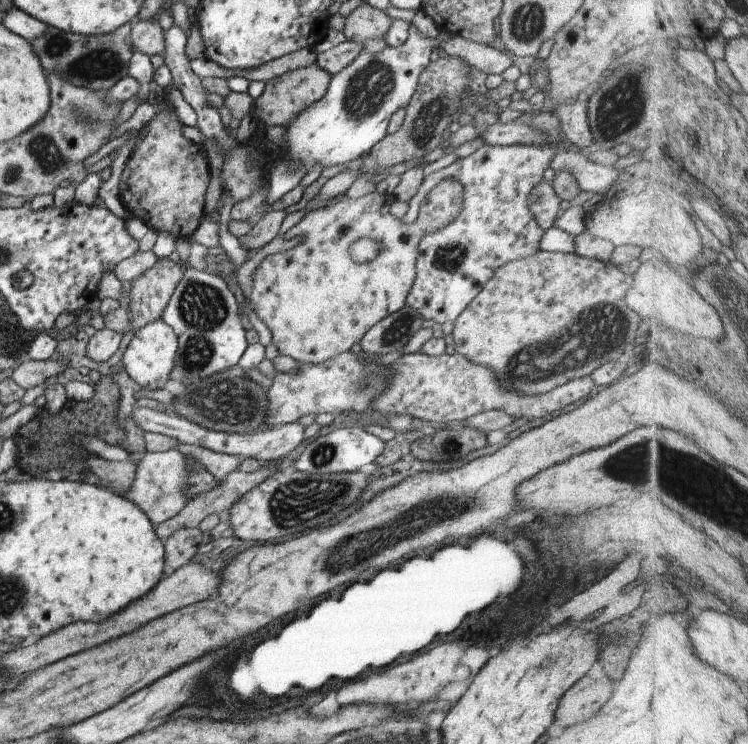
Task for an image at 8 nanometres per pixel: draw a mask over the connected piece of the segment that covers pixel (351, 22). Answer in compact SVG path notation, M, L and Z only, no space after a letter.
M363 1L344 18L342 33L347 41L359 44L369 39L383 39L390 20L383 10Z

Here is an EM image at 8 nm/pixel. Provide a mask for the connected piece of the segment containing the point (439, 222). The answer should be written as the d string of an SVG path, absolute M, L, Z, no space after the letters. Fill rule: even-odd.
M453 177L439 181L421 201L418 217L412 224L404 224L389 213L393 197L385 193L373 191L356 199L339 196L307 213L299 223L284 232L285 240L301 240L284 252L269 252L259 262L247 296L251 310L271 333L270 341L278 354L303 365L325 363L358 343L370 326L403 307L416 276L418 242L427 232L437 231L454 222L464 204L463 189L463 185ZM358 238L374 240L379 247L373 260L360 265L354 263L348 253L349 245Z

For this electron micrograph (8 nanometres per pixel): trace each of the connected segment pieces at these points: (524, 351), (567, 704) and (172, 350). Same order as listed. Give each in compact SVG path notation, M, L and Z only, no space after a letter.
M538 250L528 257L498 266L476 297L454 320L450 350L493 369L501 386L520 393L549 392L571 378L591 374L597 366L623 352L641 320L623 304L623 292L632 278L621 274L611 263L585 258L574 252Z
M605 676L599 680L581 678L559 700L555 722L559 726L569 726L587 720L607 702L611 690L613 690L613 682L607 680Z
M157 319L143 325L133 334L125 351L121 354L119 366L128 378L131 378L135 383L137 382L139 386L143 386L144 389L161 389L165 381L168 380L170 370L174 367L177 347L177 337L173 334L173 329Z

